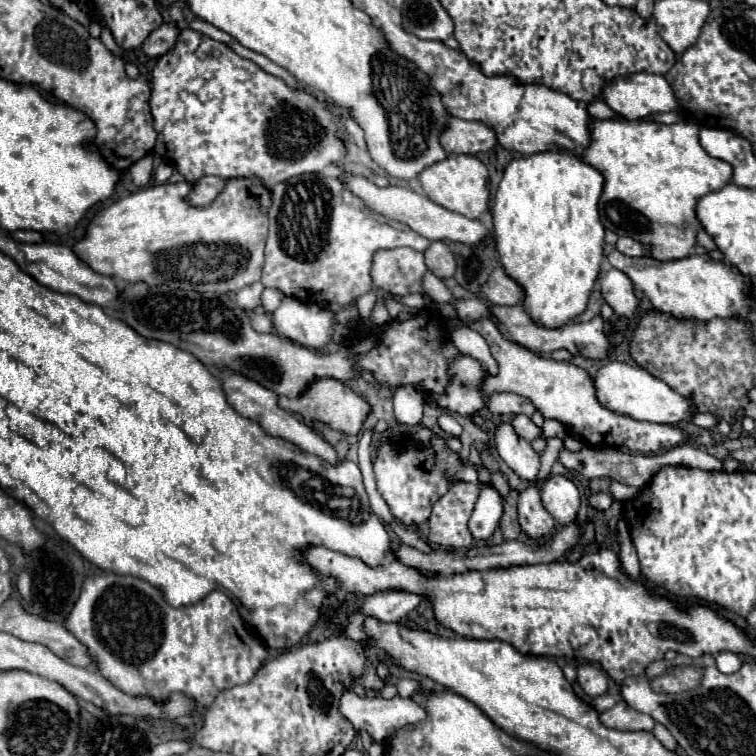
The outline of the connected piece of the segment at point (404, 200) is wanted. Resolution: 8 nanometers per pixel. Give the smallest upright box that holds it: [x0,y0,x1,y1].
[339,172,487,246]

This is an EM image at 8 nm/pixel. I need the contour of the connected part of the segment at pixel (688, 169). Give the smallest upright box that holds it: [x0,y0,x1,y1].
[581,118,731,260]

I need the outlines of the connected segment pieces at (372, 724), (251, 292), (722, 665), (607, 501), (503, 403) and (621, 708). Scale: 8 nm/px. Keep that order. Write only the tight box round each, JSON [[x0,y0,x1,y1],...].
[[339,688,425,744],[237,282,263,308],[715,652,741,672],[589,494,613,510],[487,394,535,416],[601,702,655,732]]

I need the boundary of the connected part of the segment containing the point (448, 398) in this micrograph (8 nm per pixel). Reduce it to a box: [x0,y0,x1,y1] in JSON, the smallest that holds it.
[437,354,485,416]

